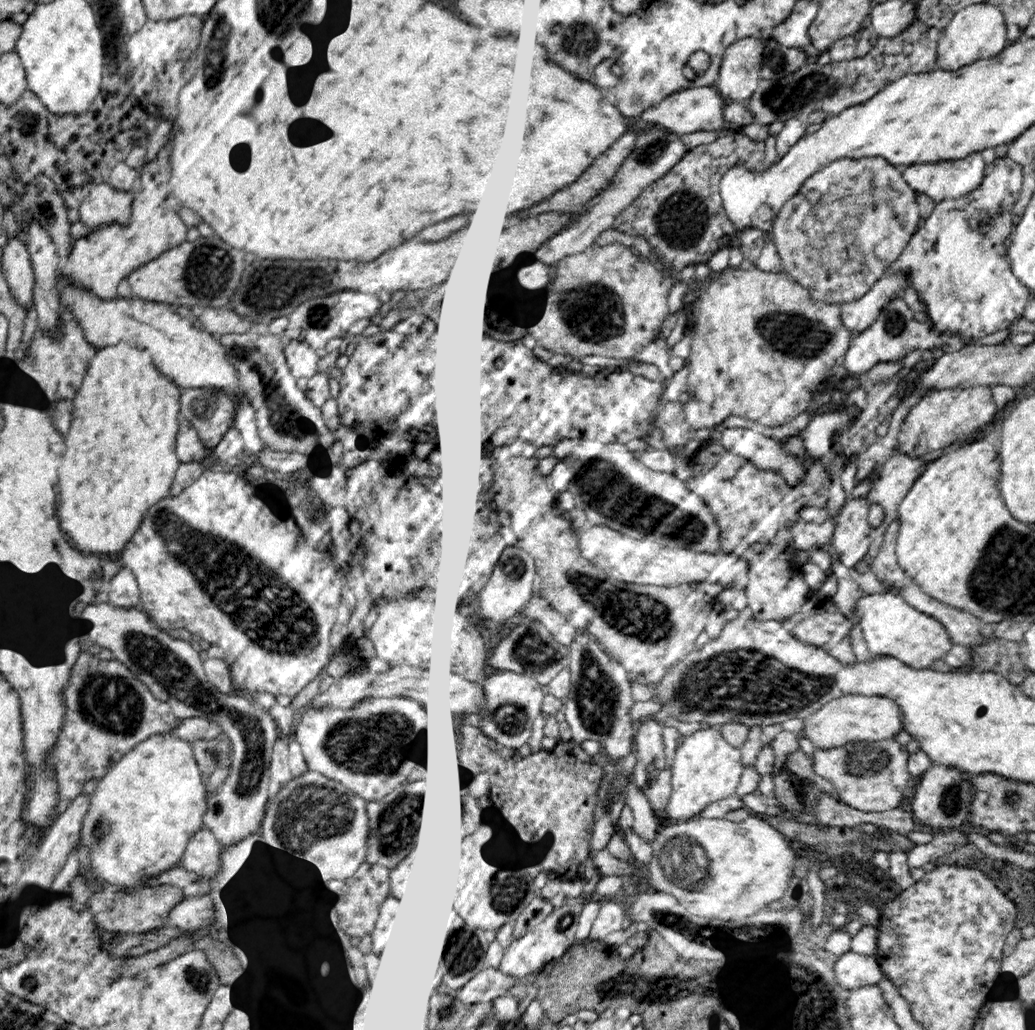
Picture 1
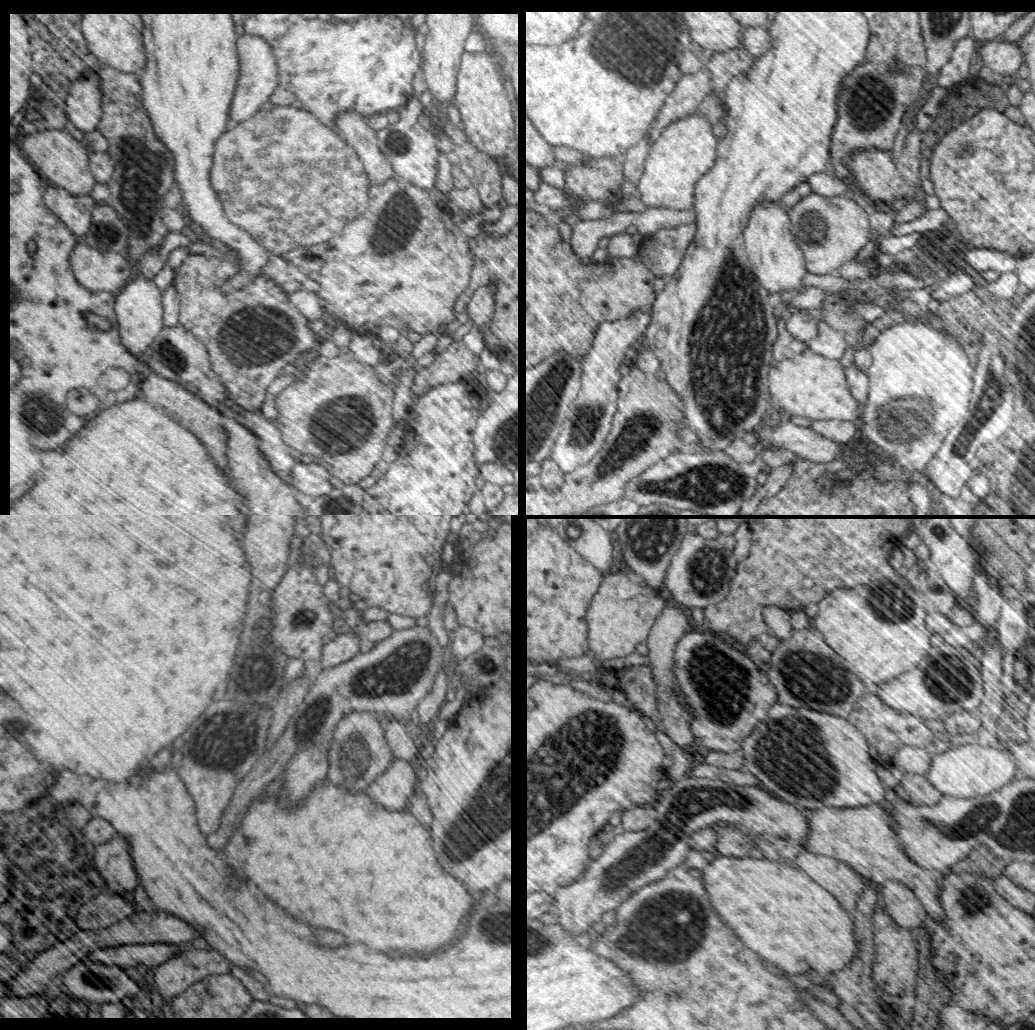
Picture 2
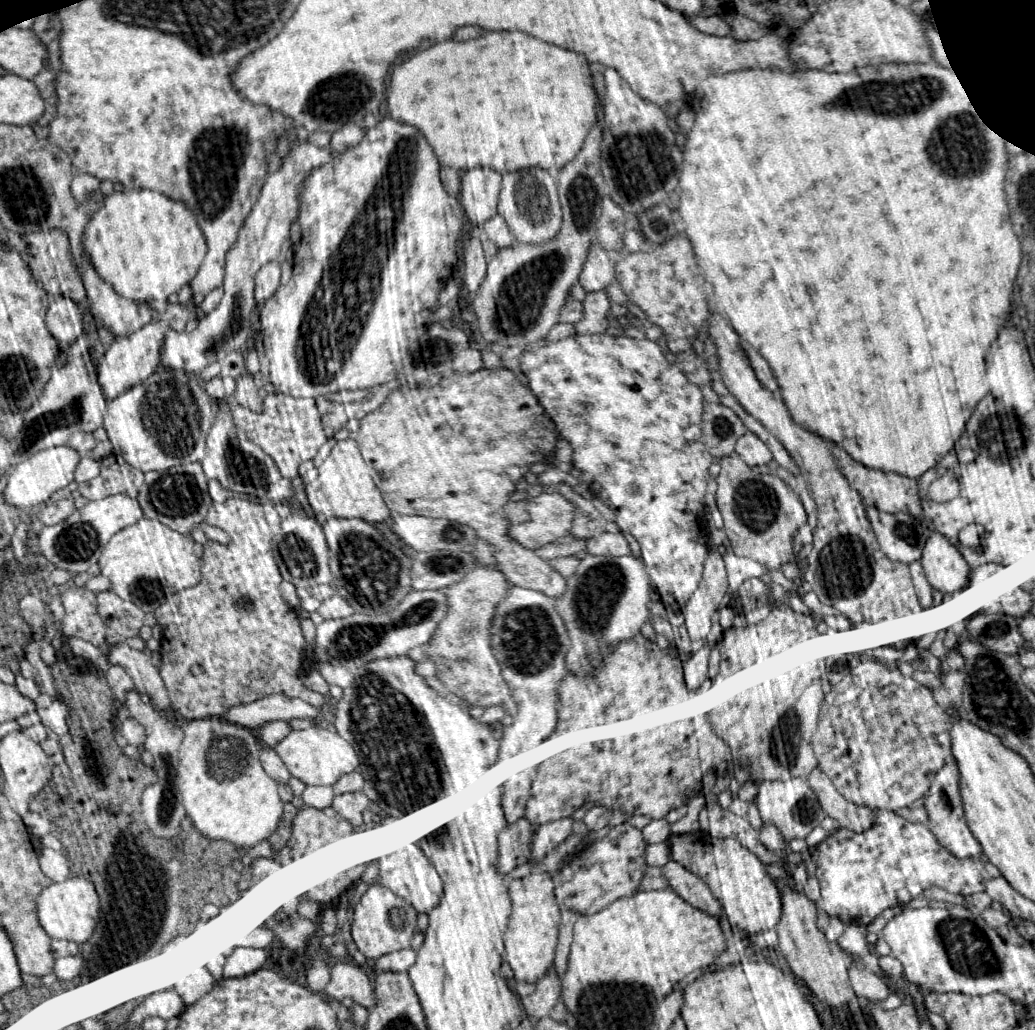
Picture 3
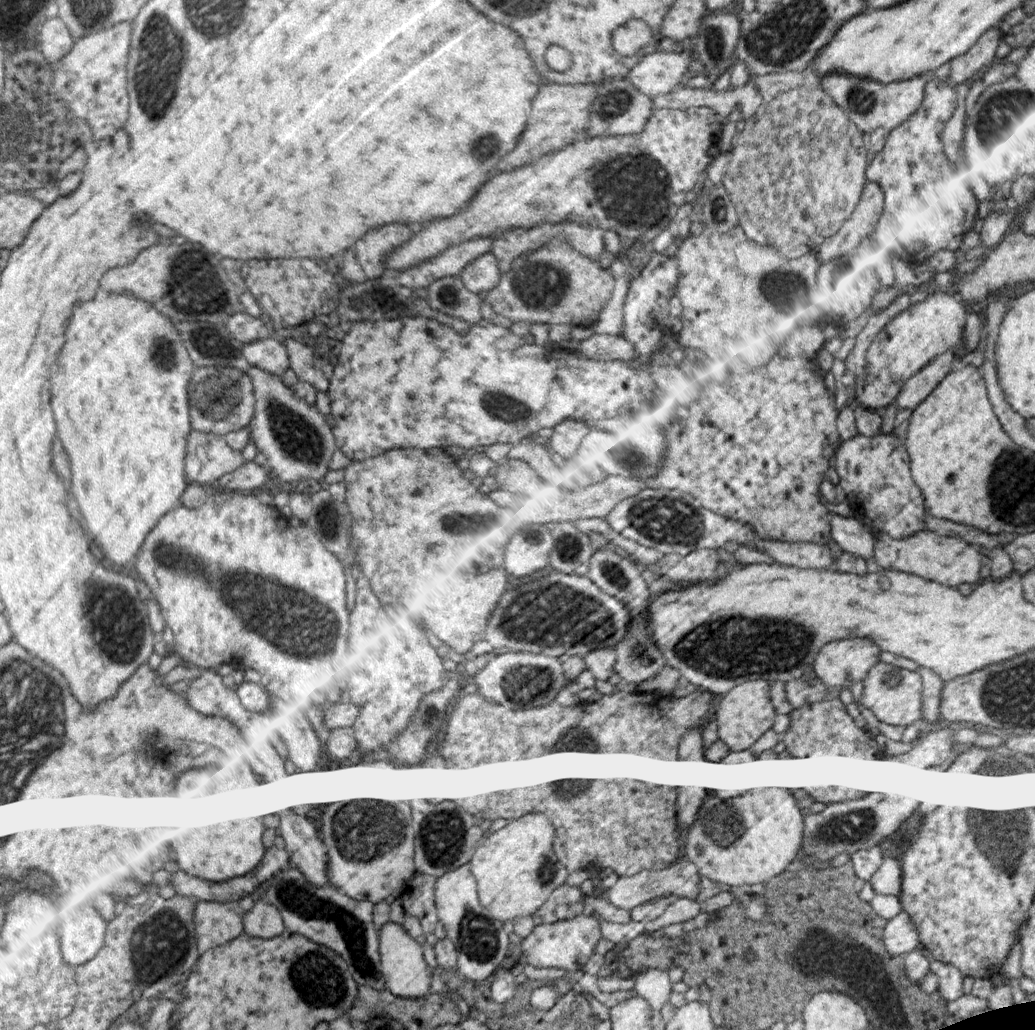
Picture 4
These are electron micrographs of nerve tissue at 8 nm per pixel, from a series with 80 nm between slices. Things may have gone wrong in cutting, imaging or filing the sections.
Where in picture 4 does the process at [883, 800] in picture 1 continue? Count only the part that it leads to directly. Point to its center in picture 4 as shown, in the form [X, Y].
[895, 695]

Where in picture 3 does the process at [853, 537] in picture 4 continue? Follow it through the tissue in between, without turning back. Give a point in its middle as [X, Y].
[551, 835]

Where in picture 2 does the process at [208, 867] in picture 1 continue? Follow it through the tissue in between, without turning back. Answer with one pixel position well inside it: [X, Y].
[843, 882]

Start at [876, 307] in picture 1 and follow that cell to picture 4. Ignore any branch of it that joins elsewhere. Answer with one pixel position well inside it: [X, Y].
[867, 212]

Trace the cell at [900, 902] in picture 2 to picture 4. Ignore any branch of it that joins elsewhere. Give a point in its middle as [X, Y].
[261, 920]

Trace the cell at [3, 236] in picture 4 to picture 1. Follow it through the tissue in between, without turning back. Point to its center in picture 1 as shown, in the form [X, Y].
[102, 205]

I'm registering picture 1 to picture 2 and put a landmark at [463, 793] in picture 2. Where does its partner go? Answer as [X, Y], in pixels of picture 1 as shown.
[204, 509]

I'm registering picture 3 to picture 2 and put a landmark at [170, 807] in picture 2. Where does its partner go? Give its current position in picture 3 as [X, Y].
[642, 70]

